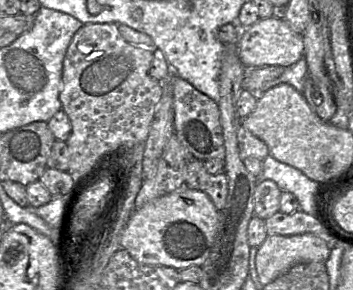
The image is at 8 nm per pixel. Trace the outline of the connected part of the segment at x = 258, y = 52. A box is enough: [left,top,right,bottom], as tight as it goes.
[237,17,304,68]

